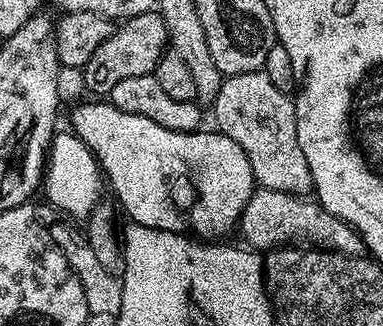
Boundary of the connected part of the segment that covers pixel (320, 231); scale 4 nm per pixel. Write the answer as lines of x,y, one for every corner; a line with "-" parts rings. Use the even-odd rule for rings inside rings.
259,187
254,190
247,207
241,212
237,229
250,248
257,247
261,249
260,251
292,244
303,237
307,237
310,244
328,247
334,252
357,255
363,249
360,235
345,221
337,216
331,216
316,202
307,203
296,194
271,191
270,188

